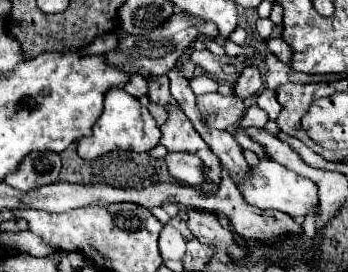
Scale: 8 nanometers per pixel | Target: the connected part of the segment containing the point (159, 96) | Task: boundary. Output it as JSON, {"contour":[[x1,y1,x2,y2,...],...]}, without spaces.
{"contour":[[155,76,153,80,149,80,149,94,147,96,151,102,161,104,163,108,179,106,169,92,169,78,167,76]]}

